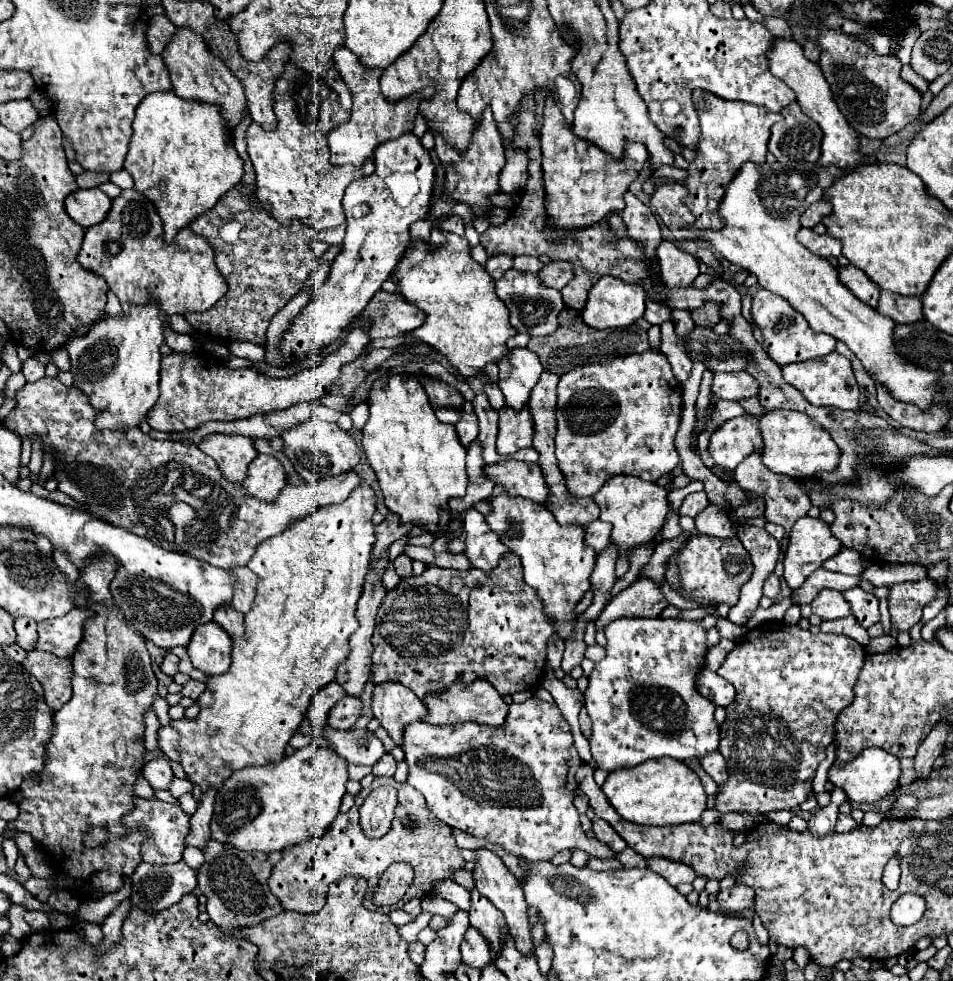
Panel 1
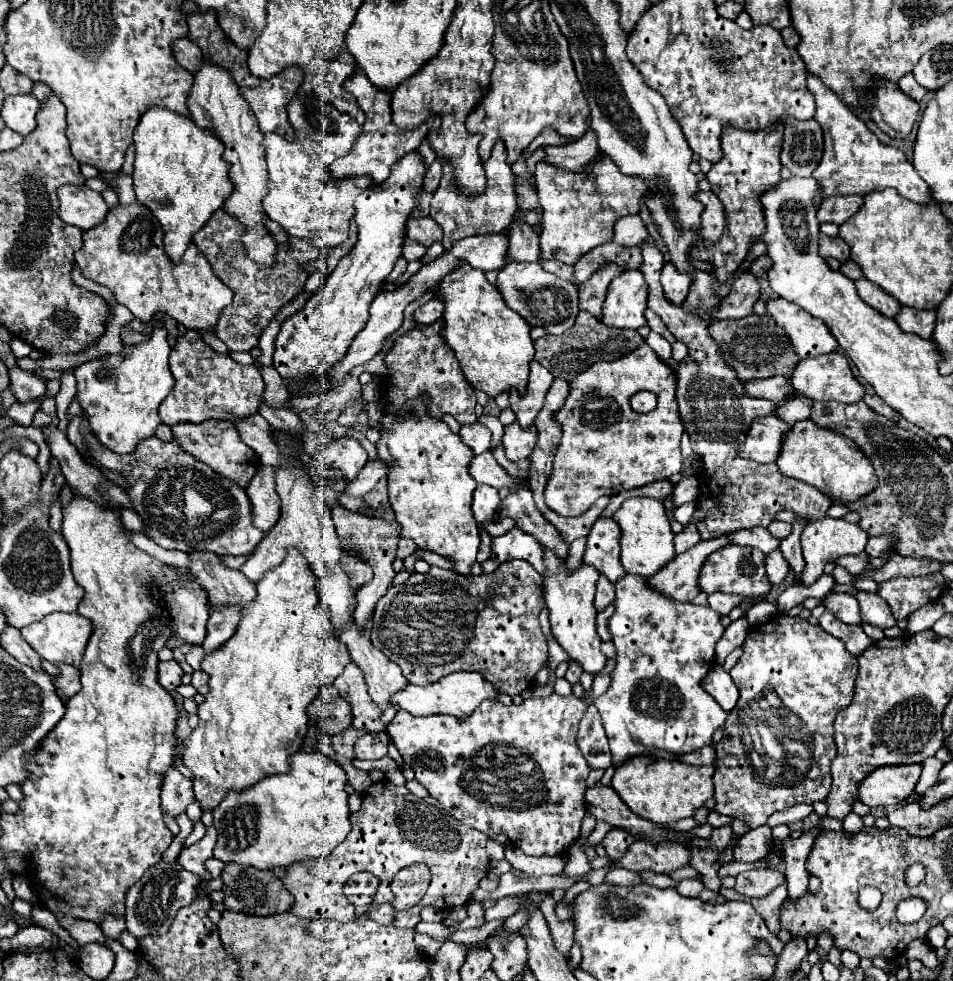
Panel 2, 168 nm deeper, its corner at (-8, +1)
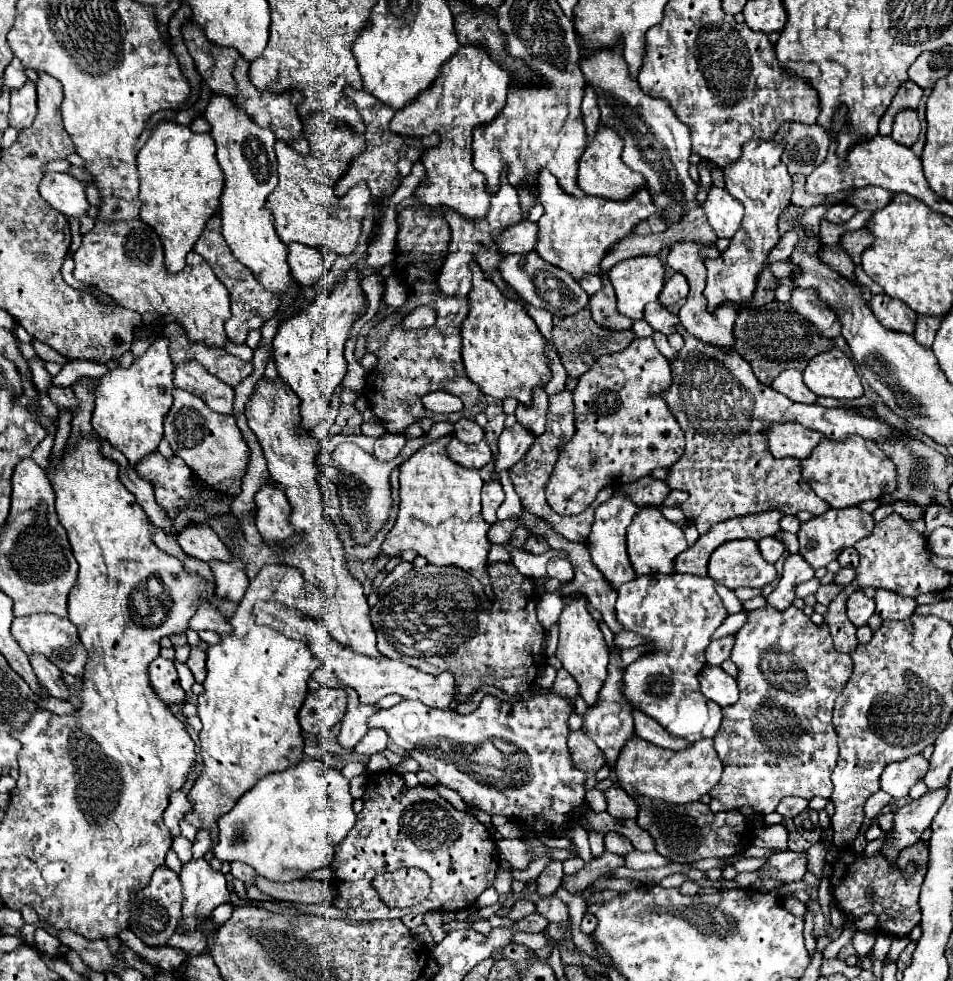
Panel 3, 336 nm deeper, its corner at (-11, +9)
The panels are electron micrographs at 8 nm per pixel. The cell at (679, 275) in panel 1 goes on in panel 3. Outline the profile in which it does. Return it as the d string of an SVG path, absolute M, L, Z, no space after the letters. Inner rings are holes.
M673 274L667 284L663 286L661 294L659 294L659 304L663 306L671 306L671 304L677 304L677 302L683 302L683 298L687 298L687 292L689 292L689 284L685 280L683 274Z

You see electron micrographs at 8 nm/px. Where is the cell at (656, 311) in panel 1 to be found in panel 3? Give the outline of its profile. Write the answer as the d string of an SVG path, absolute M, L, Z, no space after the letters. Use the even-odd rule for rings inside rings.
M651 302L647 304L645 308L645 316L643 320L653 328L653 330L659 330L663 334L673 334L675 332L675 326L681 322L677 314L671 314L667 308L663 308L659 302Z

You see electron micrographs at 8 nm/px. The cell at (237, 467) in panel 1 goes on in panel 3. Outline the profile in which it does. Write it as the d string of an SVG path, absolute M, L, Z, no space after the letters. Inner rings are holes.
M187 390L173 392L175 402L165 416L165 440L171 444L173 454L179 456L193 472L197 480L203 480L209 488L235 498L241 492L241 478L245 476L249 462L249 448L241 436L231 414L213 412L199 396Z

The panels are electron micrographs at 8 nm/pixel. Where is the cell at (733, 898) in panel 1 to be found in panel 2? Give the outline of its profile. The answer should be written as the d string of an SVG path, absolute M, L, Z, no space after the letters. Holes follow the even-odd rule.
M758 868L738 874L734 890L746 898L760 898L770 894L782 882L784 882L784 874L778 872L776 868Z

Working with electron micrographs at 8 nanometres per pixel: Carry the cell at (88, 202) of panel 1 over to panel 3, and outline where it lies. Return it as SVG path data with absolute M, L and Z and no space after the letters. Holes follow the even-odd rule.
M47 172L39 182L39 194L45 202L51 204L51 208L59 210L67 218L77 216L79 222L85 222L85 210L89 208L89 202L85 198L83 182L75 180L69 174Z

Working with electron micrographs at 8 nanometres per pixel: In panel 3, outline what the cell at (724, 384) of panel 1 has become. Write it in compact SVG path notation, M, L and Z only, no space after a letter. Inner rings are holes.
M799 370L781 372L775 378L773 388L777 392L781 392L783 396L787 396L789 400L793 400L793 402L801 402L801 404L815 404L817 402L817 396L803 384L803 378L801 378Z

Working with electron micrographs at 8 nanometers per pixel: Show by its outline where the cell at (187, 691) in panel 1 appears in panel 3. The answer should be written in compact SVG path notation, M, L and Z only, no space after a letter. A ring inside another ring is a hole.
M201 640L197 646L191 648L189 660L185 662L185 664L191 668L191 672L193 672L193 676L195 676L195 680L197 680L199 684L205 682L205 674L207 674L207 670L205 670L205 650L207 650L207 646L209 646L209 644Z

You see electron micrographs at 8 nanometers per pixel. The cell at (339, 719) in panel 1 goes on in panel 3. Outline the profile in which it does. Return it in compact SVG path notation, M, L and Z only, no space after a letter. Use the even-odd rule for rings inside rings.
M319 686L317 690L309 690L307 700L303 702L297 718L301 724L301 730L307 734L315 734L315 736L329 736L332 728L343 720L347 710L347 692L343 688L331 688L331 686Z

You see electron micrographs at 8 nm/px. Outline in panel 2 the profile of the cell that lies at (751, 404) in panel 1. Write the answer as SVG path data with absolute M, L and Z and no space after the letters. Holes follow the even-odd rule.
M796 397L777 410L777 416L790 425L810 417L812 402L807 398Z

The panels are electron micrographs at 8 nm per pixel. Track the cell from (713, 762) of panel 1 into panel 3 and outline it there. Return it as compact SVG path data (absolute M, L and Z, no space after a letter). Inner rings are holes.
M633 710L633 720L635 720L635 734L651 744L657 744L657 746L663 746L669 750L683 750L689 746L687 740L671 738L671 734L667 734L661 724L657 724L653 718L649 718L647 714L643 714L639 710Z

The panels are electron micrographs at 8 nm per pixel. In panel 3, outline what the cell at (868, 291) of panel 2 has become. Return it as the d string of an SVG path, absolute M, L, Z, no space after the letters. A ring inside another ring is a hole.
M873 296L869 308L873 310L873 314L877 316L877 320L893 332L905 332L905 334L913 334L915 332L915 320L917 314L907 308L907 304L903 304L901 300L889 298L889 296Z

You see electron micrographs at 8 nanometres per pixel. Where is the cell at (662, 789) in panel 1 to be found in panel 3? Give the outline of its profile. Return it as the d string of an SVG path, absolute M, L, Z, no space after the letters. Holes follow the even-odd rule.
M637 736L629 738L619 754L615 764L615 774L619 776L621 786L631 794L643 794L649 798L659 798L671 804L689 804L707 794L723 772L723 764L713 748L713 740L699 740L683 750L665 750L651 742L645 742Z

